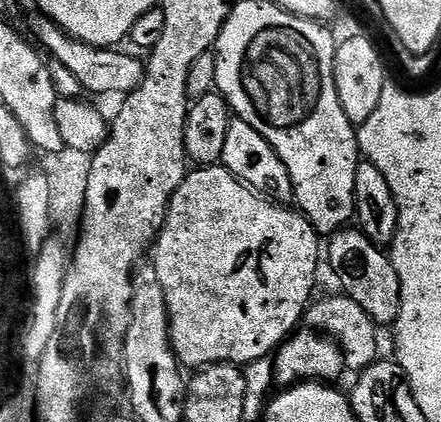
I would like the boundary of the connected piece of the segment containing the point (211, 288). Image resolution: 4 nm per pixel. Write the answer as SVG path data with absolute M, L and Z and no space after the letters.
M219 164L194 168L187 173L186 179L176 188L166 210L166 218L162 221L162 229L158 231L156 245L152 250L152 265L156 268L156 276L160 276L160 288L164 288L164 300L168 304L170 317L170 349L178 357L183 367L201 368L217 362L231 362L234 366L246 367L249 362L273 355L278 347L299 329L304 315L315 297L314 281L318 278L318 242L320 235L312 228L312 224L297 209L286 204L279 204L245 186L232 172Z

